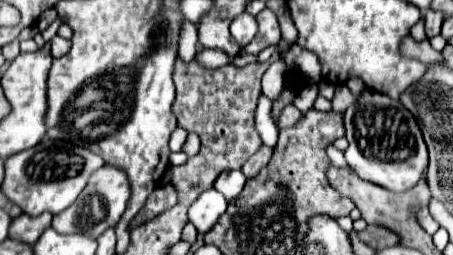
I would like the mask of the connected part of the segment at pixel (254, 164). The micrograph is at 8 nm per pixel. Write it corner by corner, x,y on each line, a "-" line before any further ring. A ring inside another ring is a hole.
263,146
257,154
253,154
253,156
243,164
243,168
241,168
241,172
245,174
245,178
247,178
247,180
249,180
249,178
255,178
255,176
269,164
271,156
273,156
273,150
271,150
269,146

